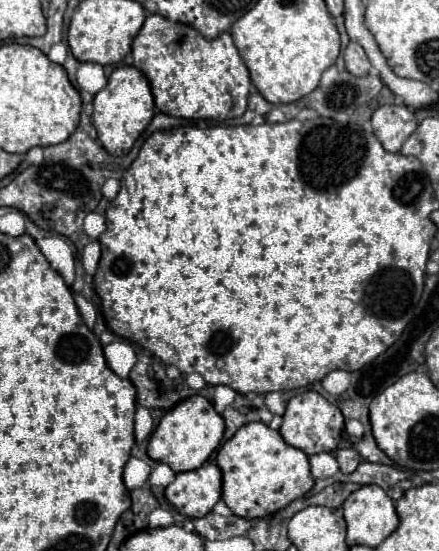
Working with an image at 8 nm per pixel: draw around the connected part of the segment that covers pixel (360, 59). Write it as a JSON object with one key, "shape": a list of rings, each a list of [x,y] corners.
{"shape":[[[356,41],[348,43],[348,47],[344,51],[344,61],[346,61],[346,69],[356,77],[366,75],[370,71],[370,61],[368,61],[364,49]]]}

